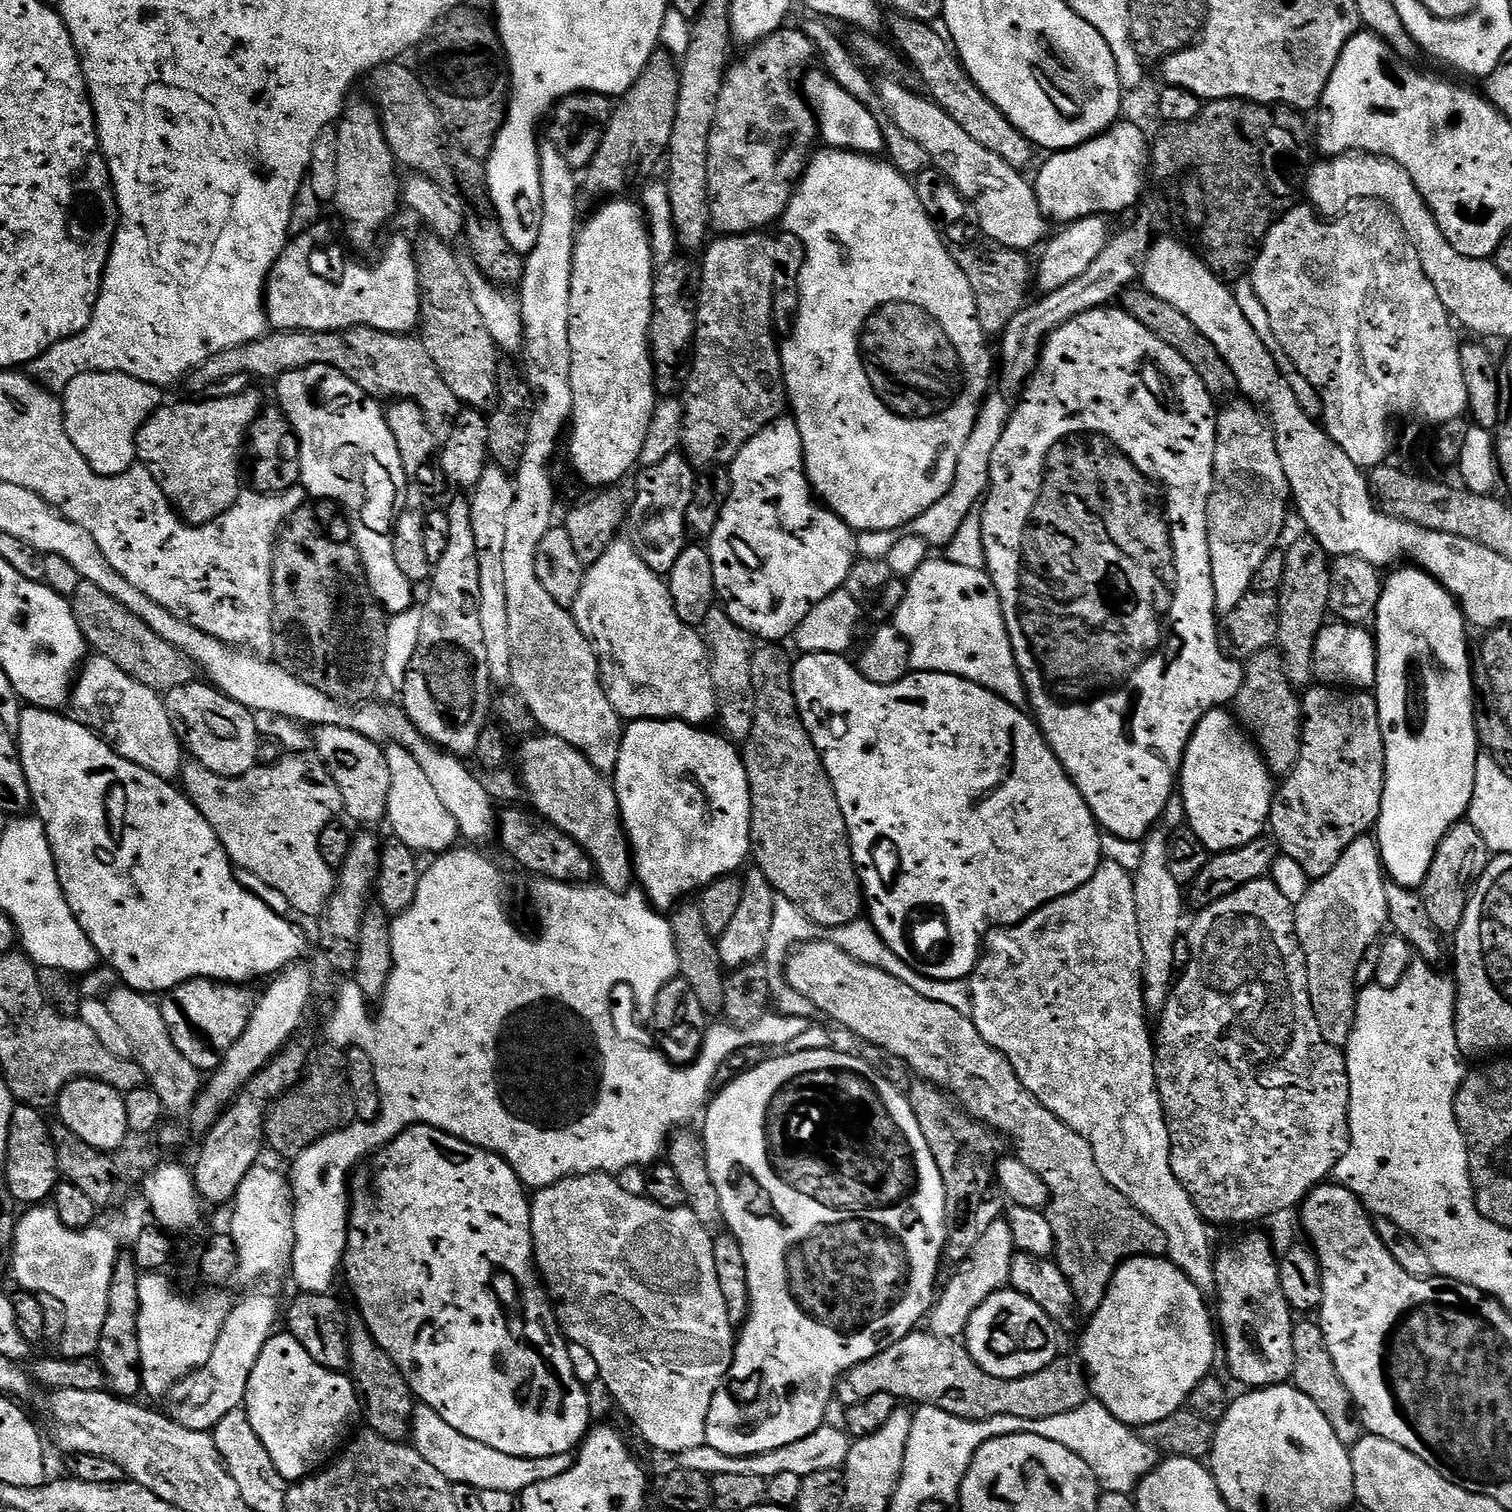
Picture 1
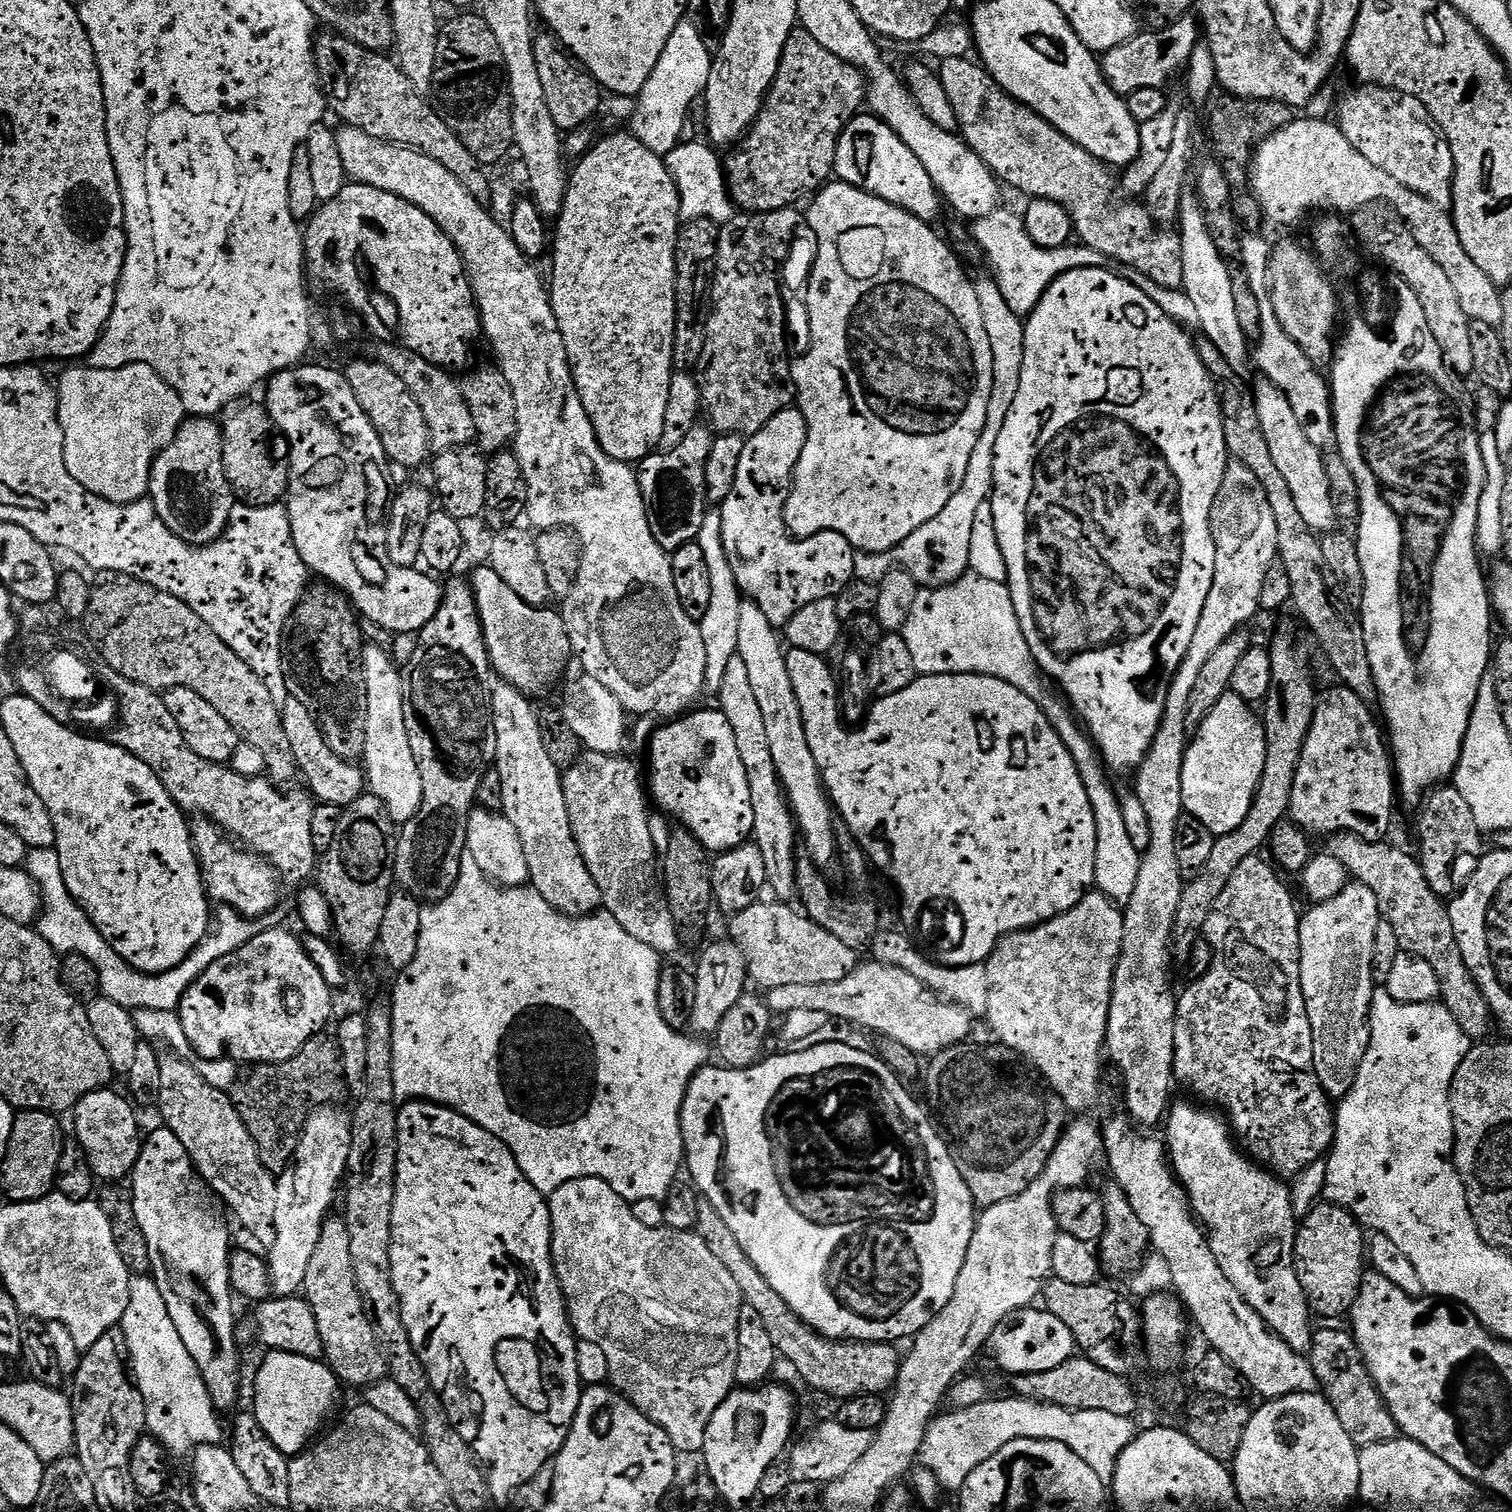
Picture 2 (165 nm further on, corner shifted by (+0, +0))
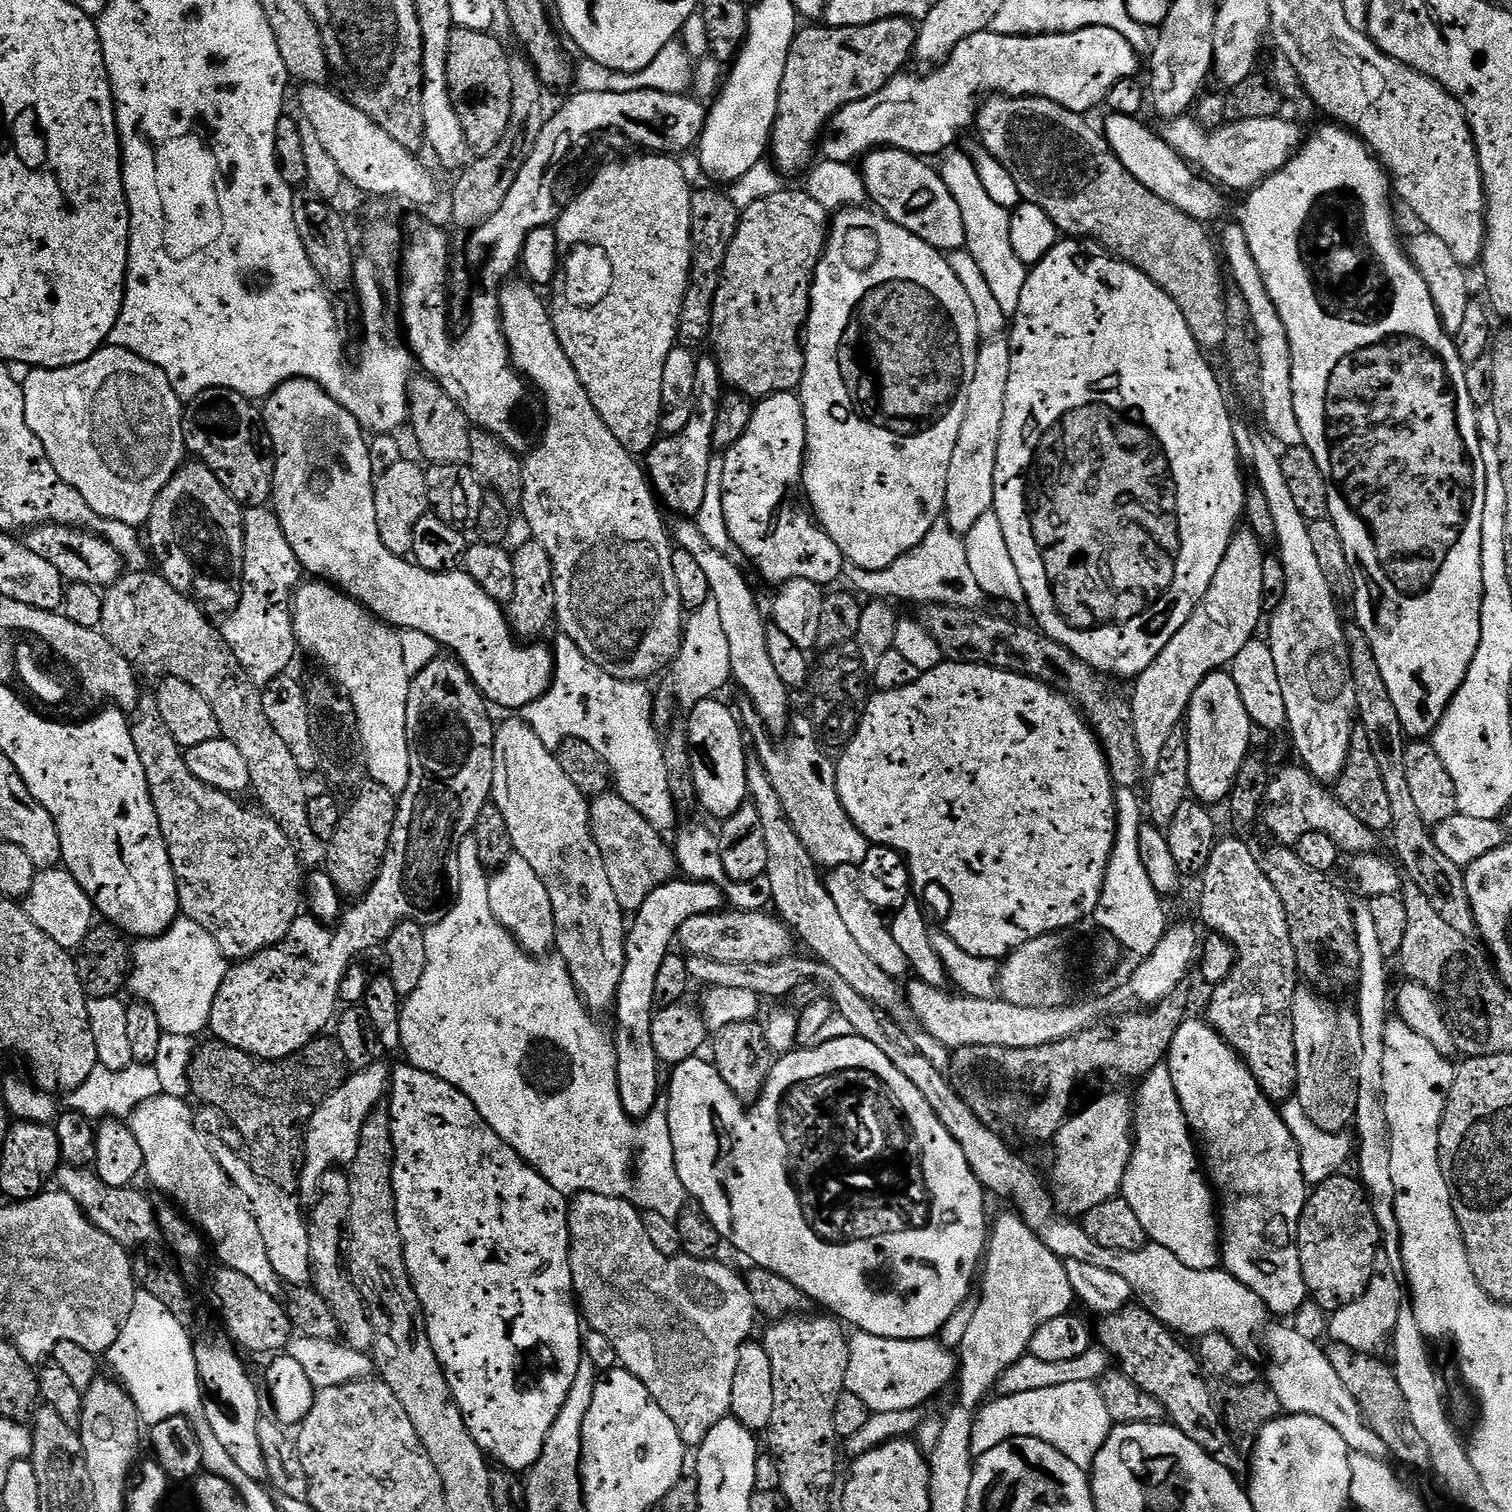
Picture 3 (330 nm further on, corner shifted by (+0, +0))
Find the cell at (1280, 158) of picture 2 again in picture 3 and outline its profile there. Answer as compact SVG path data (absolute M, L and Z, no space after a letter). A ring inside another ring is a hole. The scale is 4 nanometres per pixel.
M1185 114L1177 116L1175 120L1167 121L1163 125L1165 128L1162 128L1162 135L1164 141L1181 158L1199 169L1205 177L1211 178L1217 185L1223 186L1225 189L1233 188L1234 191L1240 192L1239 194L1244 194L1253 188L1257 188L1267 176L1272 176L1280 168L1285 168L1288 161L1300 151L1302 147L1300 128L1284 119L1280 116L1250 118L1249 120L1233 119L1231 122L1221 124L1219 128L1210 129L1198 123L1191 115Z

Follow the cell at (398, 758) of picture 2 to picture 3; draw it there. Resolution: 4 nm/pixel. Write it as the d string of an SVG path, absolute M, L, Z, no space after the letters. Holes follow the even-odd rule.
M304 582L296 589L292 625L297 645L303 651L305 648L318 663L332 668L331 679L354 706L370 780L395 794L403 794L410 782L410 750L406 738L410 677L406 662L402 662L400 632L327 582Z

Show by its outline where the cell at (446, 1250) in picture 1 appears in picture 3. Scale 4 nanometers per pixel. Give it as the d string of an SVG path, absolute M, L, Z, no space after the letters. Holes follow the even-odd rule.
M404 1062L401 1068L393 1067L390 1072L390 1100L387 1105L392 1115L392 1141L394 1159L392 1160L392 1185L396 1195L396 1217L398 1230L404 1243L404 1257L418 1302L424 1311L424 1321L428 1327L430 1346L444 1368L452 1397L464 1416L466 1426L477 1446L499 1467L512 1474L527 1473L535 1466L542 1454L546 1434L554 1426L554 1418L562 1410L576 1377L582 1371L582 1316L572 1290L570 1274L570 1238L568 1237L569 1201L542 1174L531 1168L507 1142L478 1114L474 1102L466 1094L459 1092L450 1082L434 1074L426 1074L414 1065Z

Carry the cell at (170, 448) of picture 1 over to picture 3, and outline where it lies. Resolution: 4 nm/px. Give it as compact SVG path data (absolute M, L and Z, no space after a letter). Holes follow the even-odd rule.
M181 464L174 478L162 486L162 494L158 494L146 525L146 544L160 563L159 575L164 576L170 586L191 596L205 609L213 608L221 614L235 610L240 601L240 587L244 585L244 514L245 509L205 464Z

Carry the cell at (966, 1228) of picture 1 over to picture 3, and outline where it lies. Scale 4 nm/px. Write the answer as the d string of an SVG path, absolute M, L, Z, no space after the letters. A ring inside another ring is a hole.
M1173 994L1160 1004L1153 1004L1147 1010L1128 1010L1123 1014L1104 1018L1094 1028L1087 1028L1077 1036L1059 1040L1046 1046L1033 1048L1011 1048L1010 1046L970 1046L957 1048L951 1053L950 1079L960 1097L974 1110L983 1124L992 1126L1009 1124L1021 1128L1032 1140L1051 1141L1073 1111L1072 1099L1080 1080L1088 1080L1099 1072L1113 1072L1116 1076L1137 1076L1143 1078L1167 1057L1174 1042L1178 1026L1186 1018L1184 1000L1180 994Z

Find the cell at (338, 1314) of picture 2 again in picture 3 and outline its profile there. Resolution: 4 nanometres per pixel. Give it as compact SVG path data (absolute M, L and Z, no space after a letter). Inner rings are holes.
M333 1170L325 1174L320 1183L319 1195L311 1208L312 1213L309 1211L306 1216L312 1263L311 1287L315 1288L318 1294L322 1294L322 1298L326 1298L326 1302L334 1310L334 1318L338 1318L343 1343L359 1352L371 1353L374 1326L368 1317L363 1298L358 1294L351 1276L346 1271L346 1264L342 1259L342 1244L340 1248L340 1232L342 1236L342 1229L350 1214L350 1182L347 1171Z

